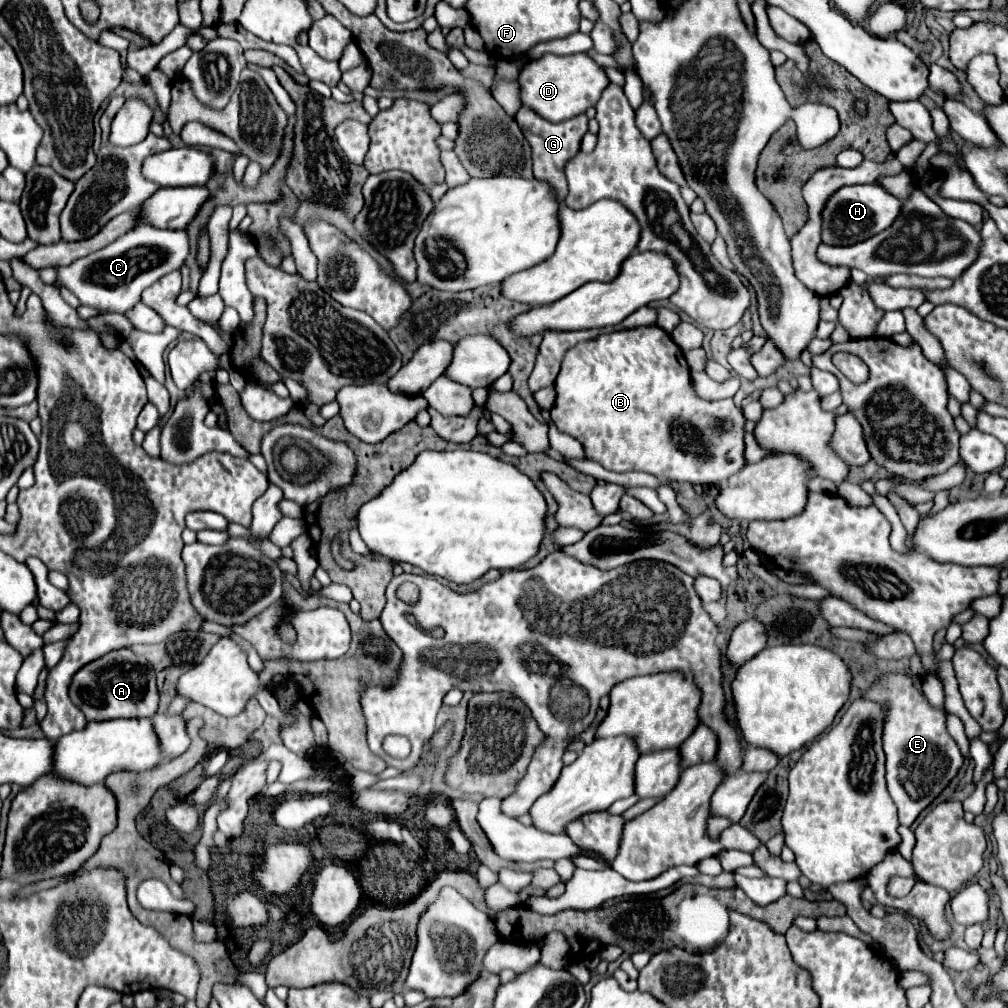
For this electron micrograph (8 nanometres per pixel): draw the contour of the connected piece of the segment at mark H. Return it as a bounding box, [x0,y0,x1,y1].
[822,184,902,246]

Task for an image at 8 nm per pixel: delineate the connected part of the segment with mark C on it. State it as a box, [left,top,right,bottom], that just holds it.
[58,224,190,314]

